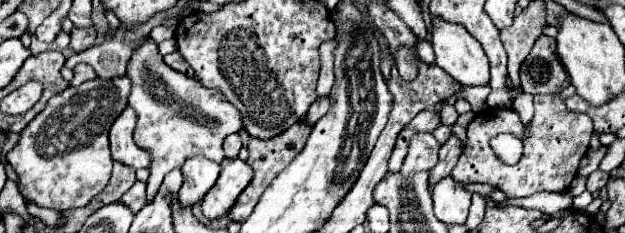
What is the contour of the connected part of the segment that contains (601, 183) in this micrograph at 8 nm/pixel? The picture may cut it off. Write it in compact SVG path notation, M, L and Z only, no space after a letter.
M595 171L587 177L587 191L595 193L595 191L601 191L609 181L609 173L603 173L603 171Z

